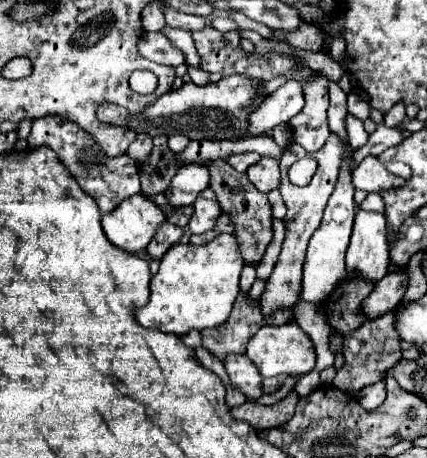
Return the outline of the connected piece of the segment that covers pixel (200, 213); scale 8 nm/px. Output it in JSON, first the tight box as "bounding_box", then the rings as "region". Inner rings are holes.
{"bounding_box":[189,198,221,234],"region":[[[197,198],[197,202],[193,204],[193,214],[189,218],[189,230],[193,234],[203,234],[215,226],[219,216],[221,216],[221,208],[217,206],[217,200]]]}

